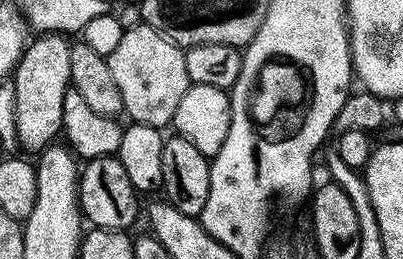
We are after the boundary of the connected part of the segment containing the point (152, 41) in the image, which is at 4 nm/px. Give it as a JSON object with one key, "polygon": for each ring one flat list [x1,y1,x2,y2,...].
{"polygon":[[141,21,135,23,135,27,127,26,123,30,116,49,112,49,112,53,106,56,108,69,112,69,112,78,120,88,123,112,127,116,130,114,129,118,140,125,152,125,159,129,166,129,173,124,176,105,180,105,184,93,190,88,188,69,184,66,186,53,183,48,177,47,168,37,164,37,146,23]]}

